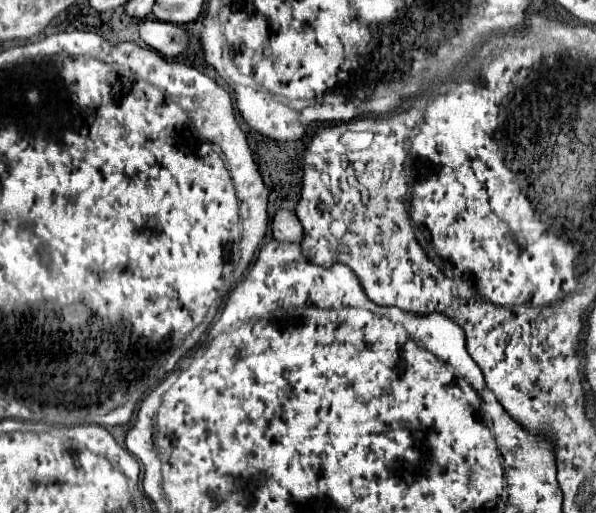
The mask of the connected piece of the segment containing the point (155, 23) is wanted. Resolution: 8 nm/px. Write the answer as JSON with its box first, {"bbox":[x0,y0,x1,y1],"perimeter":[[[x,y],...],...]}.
{"bbox":[140,20,190,58],"perimeter":[[[142,20],[140,38],[164,58],[178,58],[190,48],[190,38],[182,26],[160,20]]]}

